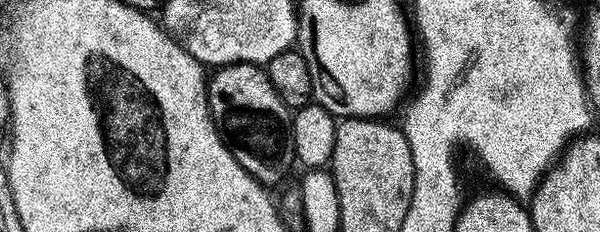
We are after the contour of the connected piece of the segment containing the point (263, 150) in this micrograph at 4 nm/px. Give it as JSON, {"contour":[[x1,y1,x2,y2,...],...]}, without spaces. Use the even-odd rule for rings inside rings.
{"contour":[[226,64,215,69,216,73,208,76,208,105,212,120,224,145,238,158,242,170,246,170,258,183,265,186,283,185,284,175,294,165,292,150,292,112,278,98,278,90,270,82,267,71,258,64]]}

